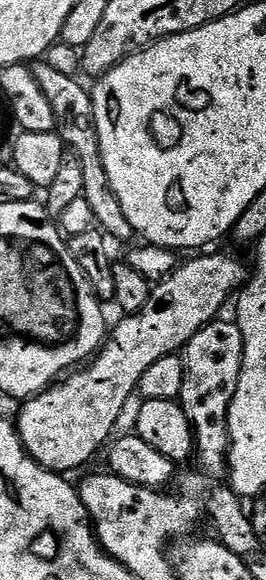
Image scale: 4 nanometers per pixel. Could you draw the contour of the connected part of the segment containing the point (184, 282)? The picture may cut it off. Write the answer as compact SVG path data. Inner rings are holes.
M211 252L200 253L195 256L200 258L195 258L192 262L184 261L163 282L154 283L149 304L145 304L141 312L120 317L120 322L110 327L103 345L99 347L99 353L86 365L68 373L62 380L48 386L35 397L26 399L18 407L19 439L23 441L23 449L26 450L27 455L34 458L38 466L56 472L79 470L99 449L102 451L108 445L107 437L111 433L113 435L116 433L121 408L125 408L125 400L132 398L138 391L139 381L141 376L145 376L145 371L153 364L157 364L161 356L179 354L198 330L222 315L219 313L222 312L227 297L231 293L234 295L242 291L249 277L248 267L247 270L243 267L242 260L234 258L231 254L207 253Z

